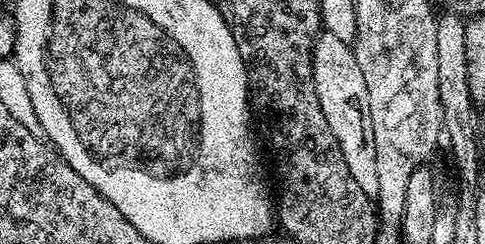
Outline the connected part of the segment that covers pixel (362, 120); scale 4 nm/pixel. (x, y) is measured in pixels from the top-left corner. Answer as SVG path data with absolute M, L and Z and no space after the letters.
M325 30L321 31L316 37L316 45L312 47L312 77L322 114L326 114L326 123L330 125L334 138L338 138L350 178L358 182L358 190L362 190L362 194L374 198L378 194L378 150L374 150L374 126L370 126L366 78L362 78L353 45L342 42Z

